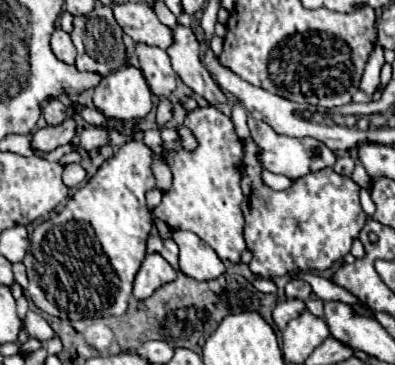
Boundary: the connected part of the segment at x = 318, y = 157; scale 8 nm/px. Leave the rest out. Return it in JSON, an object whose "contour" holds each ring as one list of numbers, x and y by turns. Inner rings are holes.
{"contour":[[248,118,248,128,250,128,250,134,256,140,256,144,264,150,264,154,258,156,260,162,262,162,262,166,266,170,274,172,274,174,284,174,288,178,302,178,308,172,316,172,316,170,334,166,334,162,336,162,334,152,328,146,324,146,322,142,314,140,314,138,290,138,290,136,282,136,282,134,276,134,266,122,258,122,254,118]]}

